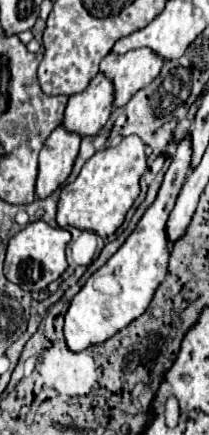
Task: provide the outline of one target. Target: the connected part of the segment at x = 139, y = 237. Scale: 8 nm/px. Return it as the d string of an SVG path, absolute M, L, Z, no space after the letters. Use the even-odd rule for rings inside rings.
M186 136L178 142L178 150L170 162L170 168L164 176L164 182L158 190L154 204L144 212L138 226L126 238L126 242L118 248L118 252L100 270L96 270L86 280L82 290L72 298L68 314L66 314L66 322L64 322L64 336L66 336L66 344L70 346L70 350L80 352L92 344L100 344L100 342L108 340L114 332L128 326L132 320L136 320L148 308L158 284L166 276L168 258L170 258L166 222L174 208L176 196L182 188L182 182L186 180L190 160L192 160L192 142L190 142L190 136ZM100 282L104 282L104 284L108 282L114 286L100 286Z

